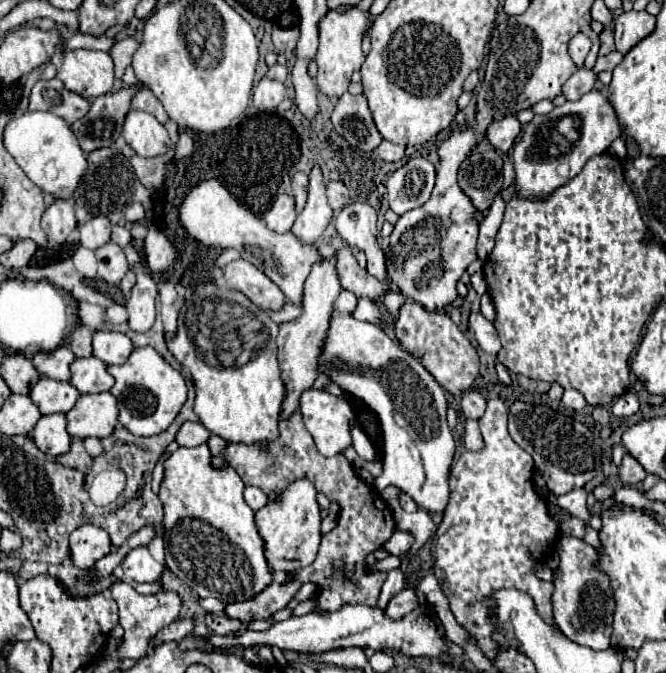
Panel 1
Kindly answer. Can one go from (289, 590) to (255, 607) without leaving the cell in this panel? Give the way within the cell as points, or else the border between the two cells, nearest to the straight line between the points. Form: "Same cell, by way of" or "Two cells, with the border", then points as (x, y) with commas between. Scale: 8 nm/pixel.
Same cell, by way of (265, 598)

